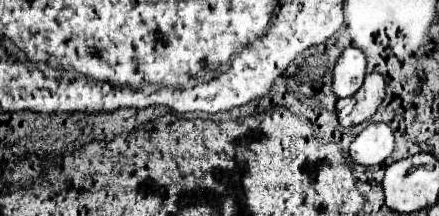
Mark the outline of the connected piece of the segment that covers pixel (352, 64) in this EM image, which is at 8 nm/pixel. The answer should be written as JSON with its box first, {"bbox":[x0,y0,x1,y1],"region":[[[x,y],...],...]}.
{"bbox":[332,48,366,98],"region":[[[346,48],[336,62],[332,88],[338,98],[346,98],[356,94],[366,76],[366,58],[358,48]]]}

